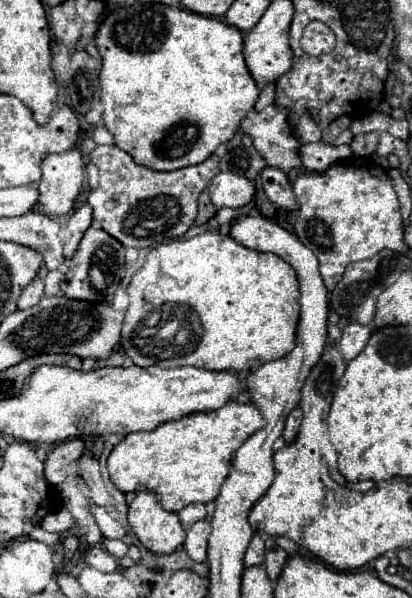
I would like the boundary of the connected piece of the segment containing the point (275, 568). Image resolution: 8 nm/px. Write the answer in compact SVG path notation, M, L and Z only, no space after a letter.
M276 547L276 549L272 549L272 551L268 551L268 555L266 555L266 571L268 571L268 577L272 579L272 581L276 581L278 577L280 577L280 573L282 573L282 569L284 569L284 565L286 565L286 561L288 561L288 551L284 551L282 547Z

